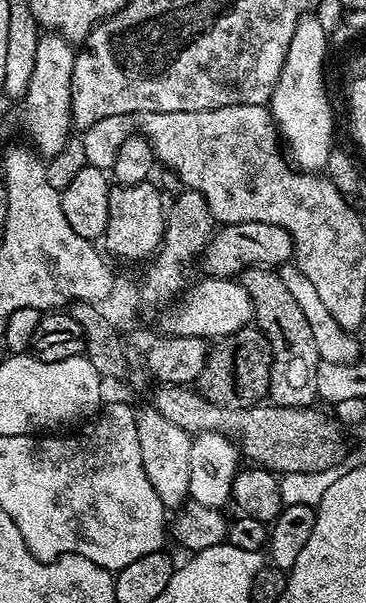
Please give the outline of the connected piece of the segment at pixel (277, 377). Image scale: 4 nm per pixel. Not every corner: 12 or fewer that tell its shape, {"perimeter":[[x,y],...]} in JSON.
{"perimeter":[[268,266],[239,275],[273,354],[268,402],[312,408],[323,361]]}

